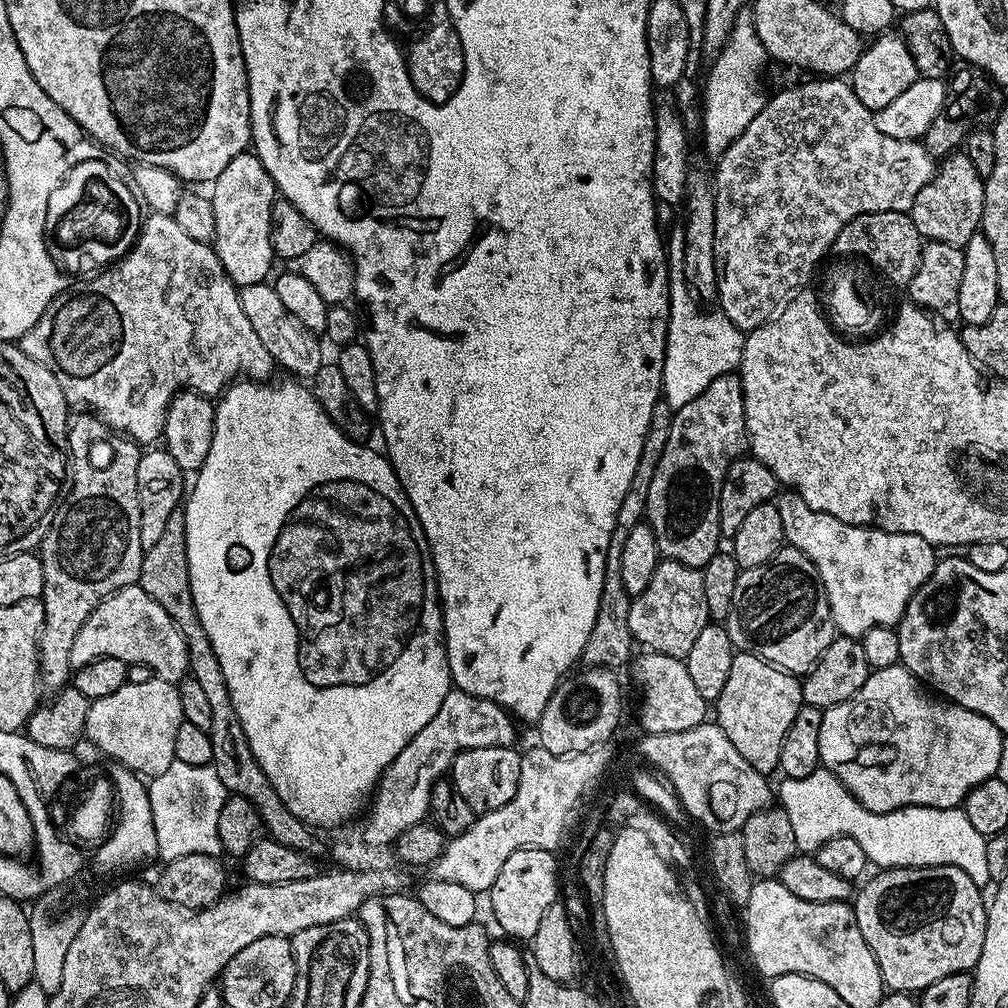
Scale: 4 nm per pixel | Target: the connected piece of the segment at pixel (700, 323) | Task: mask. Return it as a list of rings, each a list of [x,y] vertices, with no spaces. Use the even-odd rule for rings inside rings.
[[[676,226],[666,240],[668,253],[668,337],[662,370],[662,398],[675,410],[698,398],[714,378],[736,372],[742,362],[745,333],[719,310],[699,312],[697,301],[686,290],[684,277],[684,230]]]

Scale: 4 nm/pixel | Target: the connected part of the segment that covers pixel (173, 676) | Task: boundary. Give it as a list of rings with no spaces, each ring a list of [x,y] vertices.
[[[139,583],[131,584],[125,588],[119,588],[114,594],[105,598],[97,608],[82,622],[82,630],[78,630],[78,638],[74,638],[74,647],[70,649],[70,662],[73,669],[86,666],[88,662],[94,662],[98,658],[122,658],[130,666],[141,664],[144,668],[153,668],[155,679],[165,680],[171,684],[179,685],[180,681],[189,675],[188,655],[186,654],[186,642],[174,626],[170,614],[142,590]]]

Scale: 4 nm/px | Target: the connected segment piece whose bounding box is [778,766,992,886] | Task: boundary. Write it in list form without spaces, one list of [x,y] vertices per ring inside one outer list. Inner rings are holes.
[[[818,767],[806,778],[781,779],[778,804],[794,830],[794,842],[804,854],[815,854],[829,838],[855,838],[866,853],[869,865],[877,869],[958,866],[981,886],[992,880],[986,863],[986,837],[978,834],[959,808],[899,808],[893,812],[866,810],[826,767]]]

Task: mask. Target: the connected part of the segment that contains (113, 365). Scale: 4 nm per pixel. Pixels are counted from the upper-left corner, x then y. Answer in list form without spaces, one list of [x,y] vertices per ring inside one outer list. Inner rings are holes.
[[[152,212],[145,215],[140,226],[140,233],[136,235],[136,242],[129,248],[128,253],[120,257],[115,264],[81,280],[84,281],[74,285],[73,288],[68,286],[61,290],[52,299],[50,306],[46,306],[42,318],[38,318],[38,322],[34,322],[30,330],[26,330],[26,334],[20,337],[18,343],[25,354],[34,358],[34,362],[42,362],[42,366],[46,366],[46,370],[50,370],[50,374],[58,378],[58,386],[62,386],[62,394],[68,399],[69,405],[89,404],[92,407],[89,409],[95,415],[99,416],[105,424],[110,425],[115,432],[127,436],[129,440],[135,440],[141,446],[155,445],[164,435],[168,403],[178,392],[187,390],[209,398],[216,398],[237,378],[264,382],[271,377],[268,375],[271,374],[272,368],[274,369],[274,361],[270,350],[262,346],[254,326],[250,326],[250,318],[246,318],[246,313],[242,310],[237,285],[233,284],[226,274],[215,247],[187,236],[178,226],[175,215],[166,212]]]

